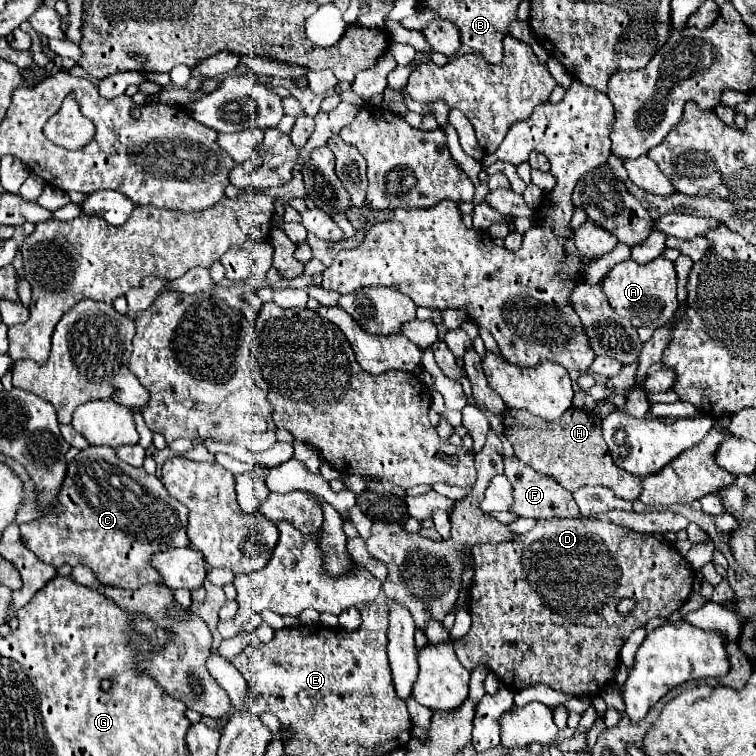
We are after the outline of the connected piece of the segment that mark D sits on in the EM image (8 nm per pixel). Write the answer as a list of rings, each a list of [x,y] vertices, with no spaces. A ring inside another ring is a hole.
[[[540,519],[528,533],[516,535],[512,541],[502,541],[498,545],[492,545],[492,543],[474,545],[472,555],[474,555],[474,579],[472,579],[470,597],[468,597],[468,613],[472,617],[472,627],[462,639],[458,639],[458,643],[454,641],[454,651],[458,653],[458,659],[462,661],[462,665],[466,665],[466,669],[470,669],[470,671],[476,665],[486,665],[502,683],[506,681],[506,687],[510,687],[510,689],[524,689],[538,681],[538,683],[544,683],[544,685],[548,685],[556,691],[562,691],[564,695],[572,695],[572,697],[600,695],[600,691],[604,691],[606,685],[610,685],[610,681],[614,679],[616,669],[618,669],[618,653],[620,651],[616,651],[616,637],[626,639],[634,629],[644,627],[648,619],[668,617],[670,613],[680,609],[680,605],[690,597],[692,583],[694,583],[694,569],[690,567],[686,557],[682,557],[676,551],[676,547],[672,543],[660,541],[652,533],[636,533],[636,531],[620,527],[616,523],[594,521],[594,519]],[[622,599],[636,601],[634,611],[626,617],[618,615],[618,611],[616,611],[616,607]]]

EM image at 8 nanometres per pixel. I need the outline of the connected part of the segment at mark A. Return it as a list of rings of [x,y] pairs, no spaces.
[[[664,255],[656,257],[646,265],[638,265],[632,259],[618,263],[614,269],[610,269],[606,279],[602,281],[602,291],[608,303],[612,305],[612,309],[618,315],[630,319],[634,327],[646,325],[650,329],[658,329],[666,321],[670,321],[678,309],[676,269],[674,269],[674,263],[668,261]]]

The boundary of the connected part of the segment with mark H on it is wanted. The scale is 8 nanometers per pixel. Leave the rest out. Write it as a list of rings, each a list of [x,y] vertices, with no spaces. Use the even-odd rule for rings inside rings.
[[[570,407],[558,421],[546,421],[526,411],[506,409],[504,437],[512,443],[514,453],[520,461],[538,469],[540,473],[546,473],[548,477],[556,477],[556,481],[568,491],[576,491],[584,485],[604,485],[612,489],[618,497],[634,501],[642,489],[642,479],[618,469],[608,455],[602,437],[600,417],[596,413],[586,413],[582,409]]]

